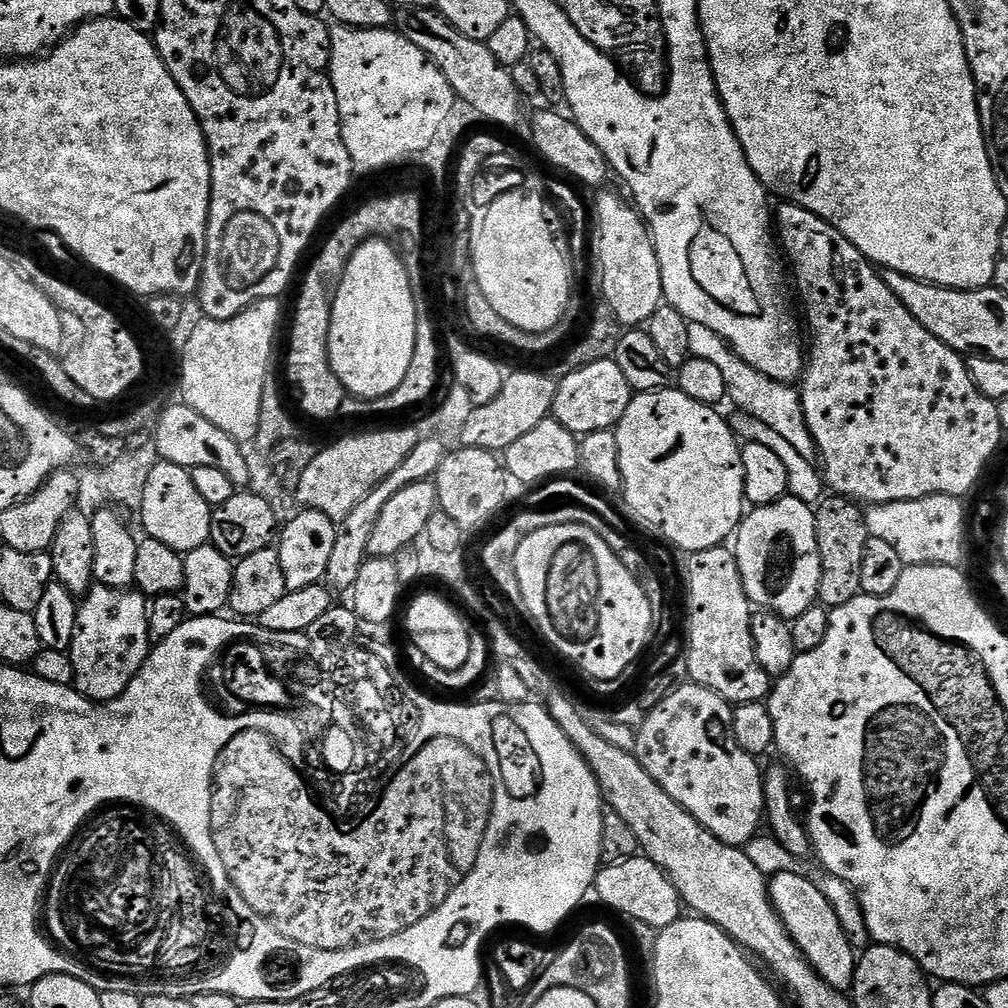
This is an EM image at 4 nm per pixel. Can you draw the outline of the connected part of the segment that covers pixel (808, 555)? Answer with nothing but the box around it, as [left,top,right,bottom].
[734,495,822,618]

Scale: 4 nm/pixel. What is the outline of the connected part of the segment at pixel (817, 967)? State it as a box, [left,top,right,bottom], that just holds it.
[768,873,858,993]

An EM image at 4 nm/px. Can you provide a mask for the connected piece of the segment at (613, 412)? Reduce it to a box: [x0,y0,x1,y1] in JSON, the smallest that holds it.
[551,359,633,438]

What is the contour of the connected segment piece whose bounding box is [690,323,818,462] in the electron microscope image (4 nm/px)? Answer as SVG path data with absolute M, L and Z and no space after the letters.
M698 323L690 324L690 348L693 356L718 366L727 384L727 397L736 405L734 407L750 417L758 418L760 422L766 422L766 426L781 434L782 438L802 455L802 458L810 462L817 459L816 443L809 432L809 427L806 426L805 412L802 410L799 391L795 387L780 383L776 379L768 378L761 371L754 370L720 335Z

